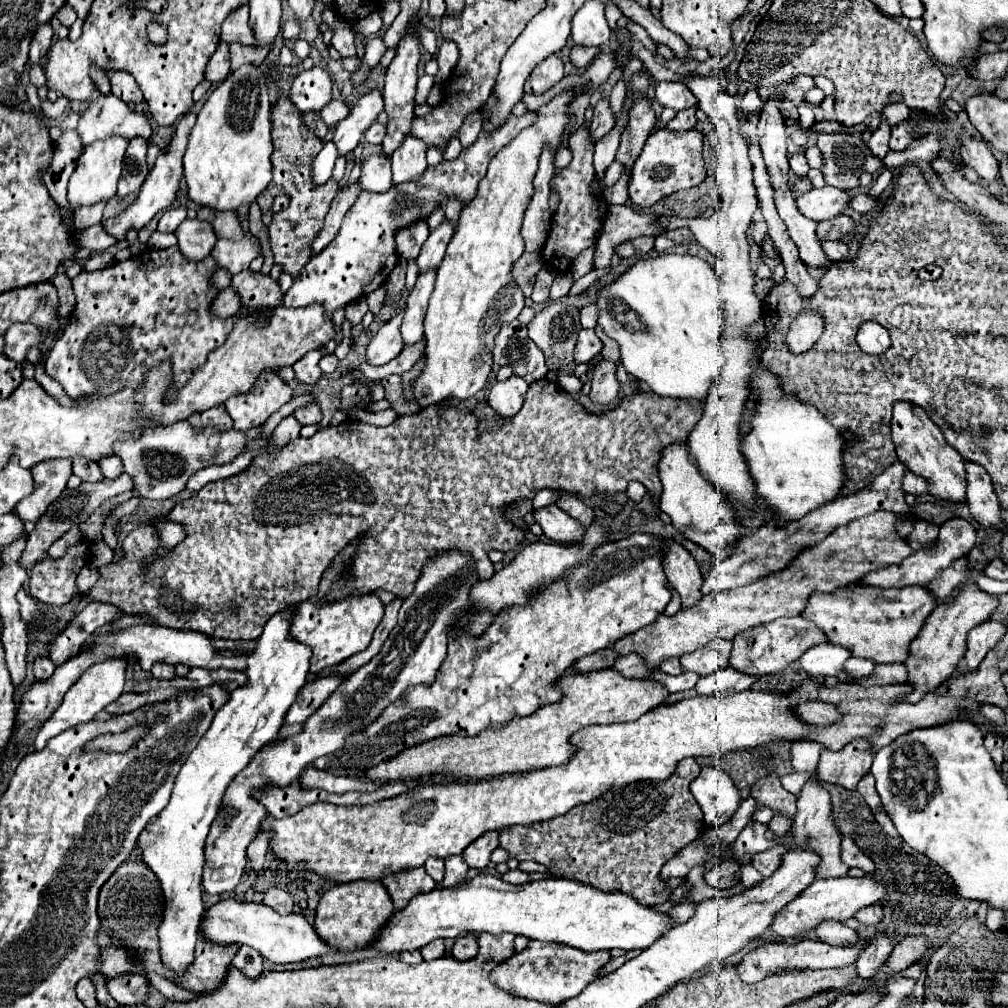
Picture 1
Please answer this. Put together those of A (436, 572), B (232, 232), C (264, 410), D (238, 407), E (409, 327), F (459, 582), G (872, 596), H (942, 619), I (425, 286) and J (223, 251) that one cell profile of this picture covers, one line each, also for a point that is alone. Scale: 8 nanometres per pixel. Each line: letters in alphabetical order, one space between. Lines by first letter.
A F
B
C D
E I
G
H
J

